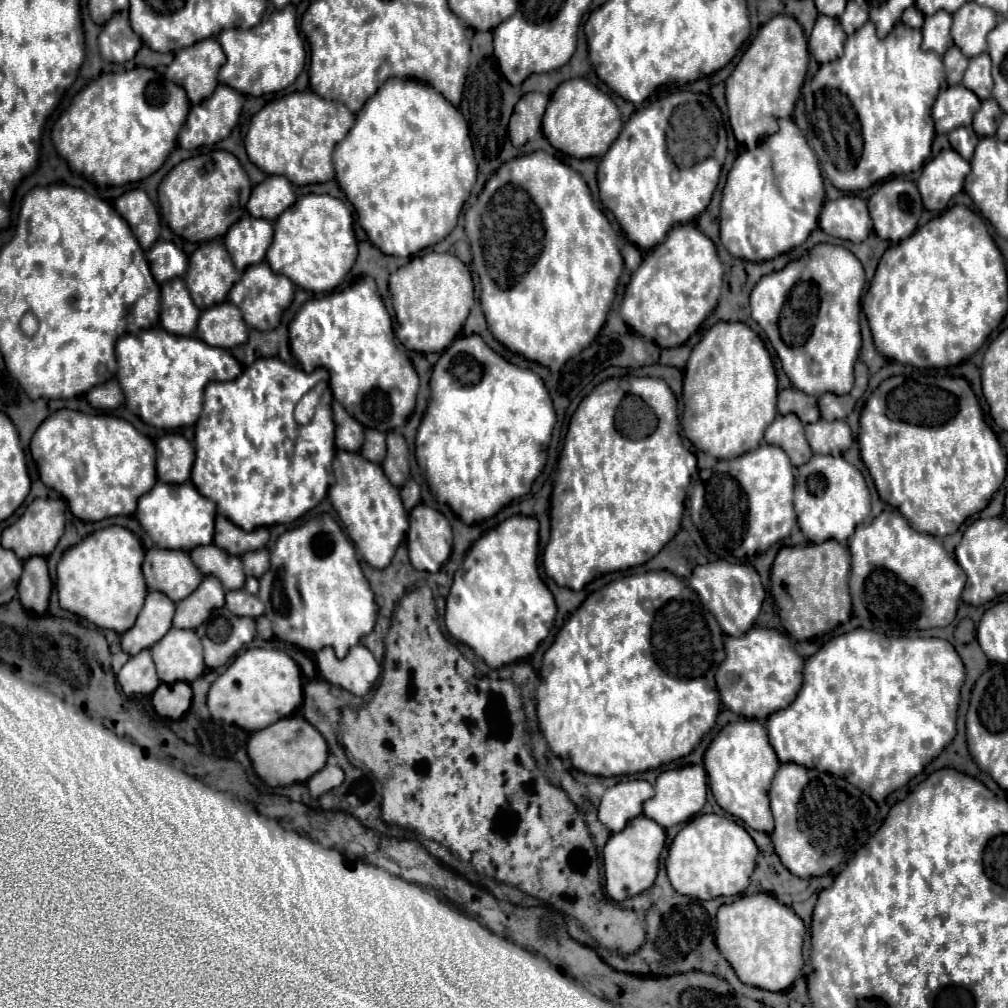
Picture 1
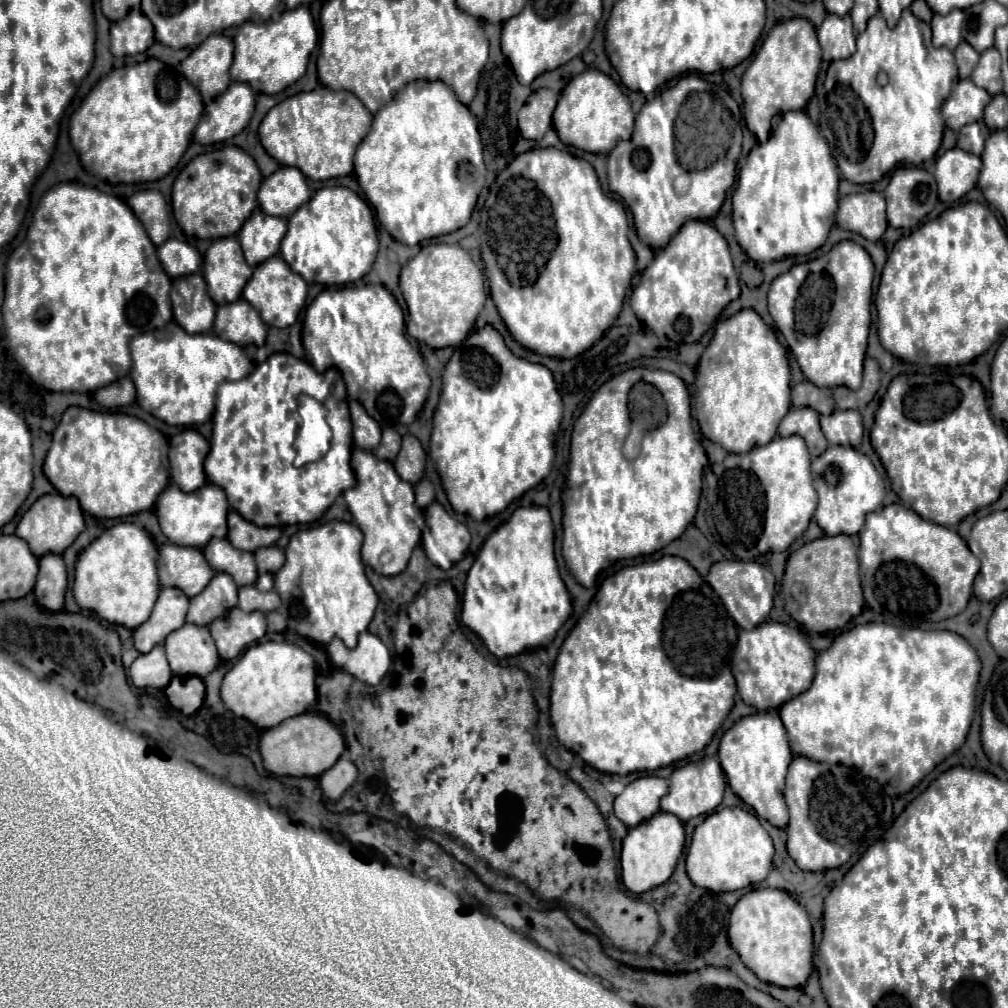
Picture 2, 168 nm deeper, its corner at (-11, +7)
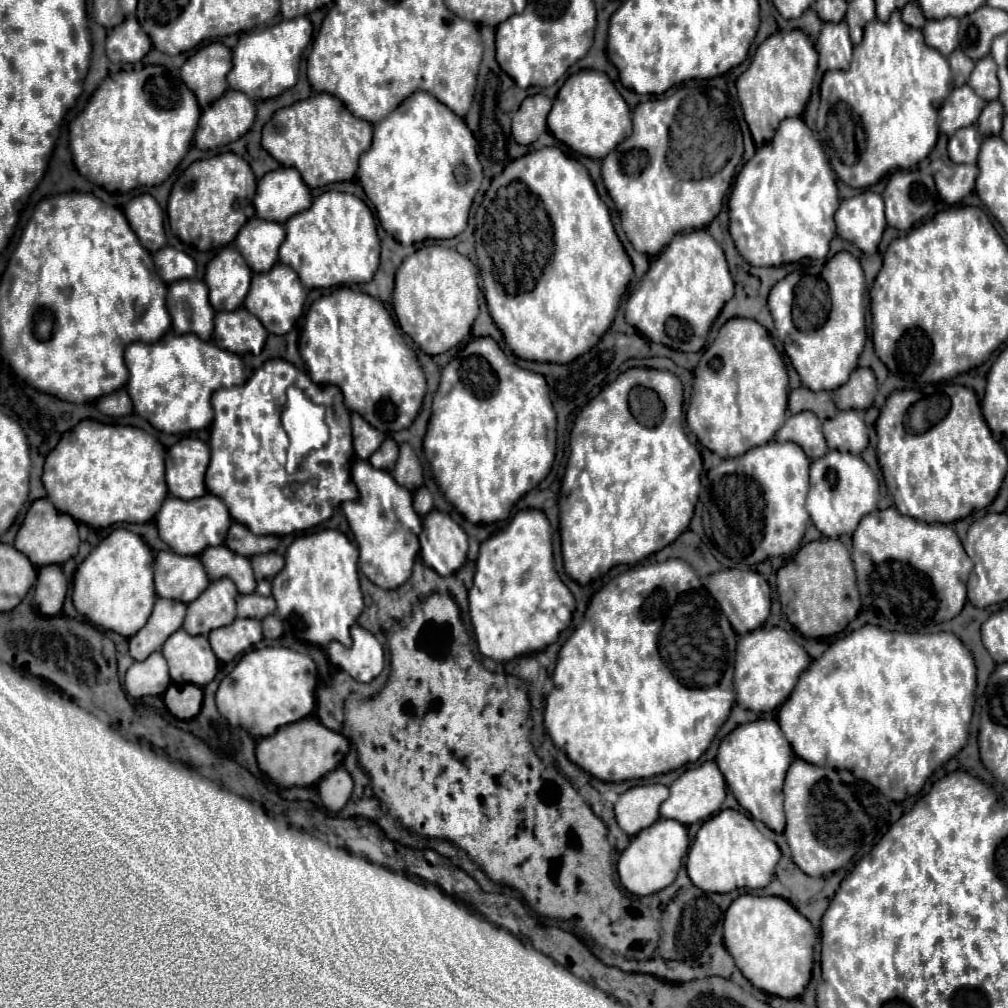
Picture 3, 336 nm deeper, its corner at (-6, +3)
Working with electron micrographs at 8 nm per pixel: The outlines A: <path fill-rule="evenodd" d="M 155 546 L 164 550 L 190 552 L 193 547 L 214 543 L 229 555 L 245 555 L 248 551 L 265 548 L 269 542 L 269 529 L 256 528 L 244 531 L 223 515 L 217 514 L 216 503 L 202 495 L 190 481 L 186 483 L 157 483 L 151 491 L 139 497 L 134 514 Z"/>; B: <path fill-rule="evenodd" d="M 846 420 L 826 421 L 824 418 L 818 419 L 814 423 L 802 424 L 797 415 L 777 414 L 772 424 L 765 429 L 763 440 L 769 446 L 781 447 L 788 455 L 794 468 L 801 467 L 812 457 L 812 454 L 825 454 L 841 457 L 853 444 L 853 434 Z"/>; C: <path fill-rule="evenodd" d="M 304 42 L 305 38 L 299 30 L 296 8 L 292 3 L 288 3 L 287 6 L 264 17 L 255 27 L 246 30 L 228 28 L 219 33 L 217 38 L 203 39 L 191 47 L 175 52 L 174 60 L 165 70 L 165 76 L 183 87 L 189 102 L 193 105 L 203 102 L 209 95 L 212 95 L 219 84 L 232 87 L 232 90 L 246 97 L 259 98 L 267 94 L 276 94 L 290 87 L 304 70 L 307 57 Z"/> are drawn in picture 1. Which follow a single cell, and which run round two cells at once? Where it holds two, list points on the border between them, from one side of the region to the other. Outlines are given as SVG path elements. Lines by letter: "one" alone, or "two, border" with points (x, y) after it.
A: two, border (217, 514), (214, 517), (213, 541)
B: two, border (805, 424), (803, 427), (804, 436), (813, 453)
C: two, border (217, 38), (216, 40), (224, 54), (224, 62), (216, 75), (219, 83)

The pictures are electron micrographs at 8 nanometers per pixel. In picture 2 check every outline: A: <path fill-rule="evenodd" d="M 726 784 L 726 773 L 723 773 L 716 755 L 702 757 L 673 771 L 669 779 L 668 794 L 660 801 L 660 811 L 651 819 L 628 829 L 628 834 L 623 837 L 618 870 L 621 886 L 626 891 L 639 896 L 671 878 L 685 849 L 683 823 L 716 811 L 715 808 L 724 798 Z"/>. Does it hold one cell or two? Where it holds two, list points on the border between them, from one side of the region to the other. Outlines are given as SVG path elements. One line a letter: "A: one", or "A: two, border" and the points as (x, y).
A: two, border (660, 811), (672, 813), (682, 823)

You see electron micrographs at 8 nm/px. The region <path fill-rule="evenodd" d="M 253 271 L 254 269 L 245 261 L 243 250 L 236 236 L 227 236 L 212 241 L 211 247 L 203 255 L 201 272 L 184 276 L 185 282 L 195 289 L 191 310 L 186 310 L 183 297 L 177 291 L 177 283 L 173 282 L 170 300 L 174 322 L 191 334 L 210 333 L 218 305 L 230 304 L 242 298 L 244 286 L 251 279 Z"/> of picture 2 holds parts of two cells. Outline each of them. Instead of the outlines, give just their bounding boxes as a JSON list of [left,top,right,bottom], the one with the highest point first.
[[201,236,254,305],[170,272,218,334]]

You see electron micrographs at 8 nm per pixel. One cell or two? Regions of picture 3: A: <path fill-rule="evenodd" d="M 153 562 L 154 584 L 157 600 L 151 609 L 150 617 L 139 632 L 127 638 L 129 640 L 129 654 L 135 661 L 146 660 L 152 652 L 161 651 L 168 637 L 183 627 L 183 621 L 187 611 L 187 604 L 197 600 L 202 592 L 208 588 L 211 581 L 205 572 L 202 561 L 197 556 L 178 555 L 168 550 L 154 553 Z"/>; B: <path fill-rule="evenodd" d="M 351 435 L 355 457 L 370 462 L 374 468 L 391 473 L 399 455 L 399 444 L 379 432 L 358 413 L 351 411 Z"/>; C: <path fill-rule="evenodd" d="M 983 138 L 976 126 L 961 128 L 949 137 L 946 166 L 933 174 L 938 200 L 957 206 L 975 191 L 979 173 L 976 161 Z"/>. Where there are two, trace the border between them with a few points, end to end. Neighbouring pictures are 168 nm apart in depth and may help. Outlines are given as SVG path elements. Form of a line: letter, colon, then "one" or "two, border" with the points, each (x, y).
A: two, border (157, 597), (170, 597), (181, 600), (186, 604)
B: two, border (388, 436), (377, 448), (367, 460)
C: two, border (946, 159), (956, 162), (975, 163)

